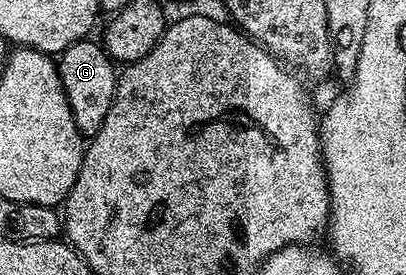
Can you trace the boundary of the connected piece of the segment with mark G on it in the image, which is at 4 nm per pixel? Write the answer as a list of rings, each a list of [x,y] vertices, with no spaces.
[[[86,38],[67,46],[59,54],[56,61],[57,73],[63,82],[63,90],[67,94],[67,102],[71,106],[71,118],[75,118],[75,126],[82,137],[91,138],[99,134],[99,126],[103,126],[103,118],[107,118],[107,110],[111,110],[113,97],[117,94],[118,69],[108,52],[93,38]]]

